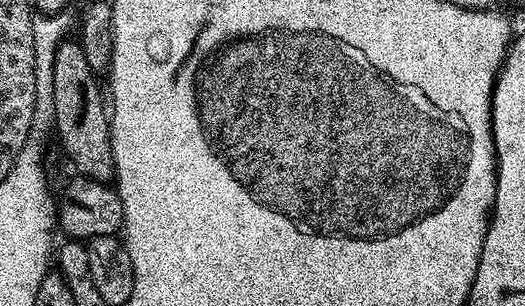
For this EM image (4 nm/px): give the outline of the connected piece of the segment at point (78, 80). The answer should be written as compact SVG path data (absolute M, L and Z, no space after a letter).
M65 39L56 51L54 62L54 133L70 164L81 177L111 182L116 175L112 150L112 123L106 93L100 90L101 78L86 60L79 40Z

